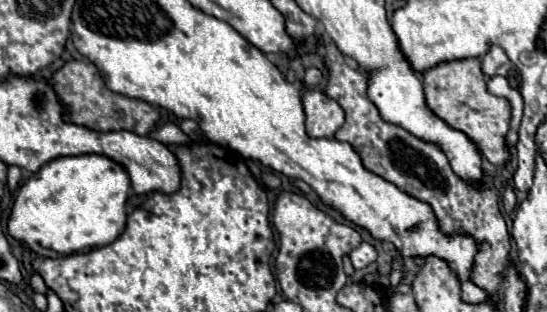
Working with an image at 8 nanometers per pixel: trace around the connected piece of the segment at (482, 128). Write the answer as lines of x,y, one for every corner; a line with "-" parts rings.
464,58
452,62
440,62
428,68
422,74
424,96
428,108
442,118
448,126
462,130
470,140
480,148
482,156
498,166
504,166
510,158
510,152
504,144
504,136
510,126
510,102
506,98
498,98
488,94
484,84
484,74
480,70
478,58

